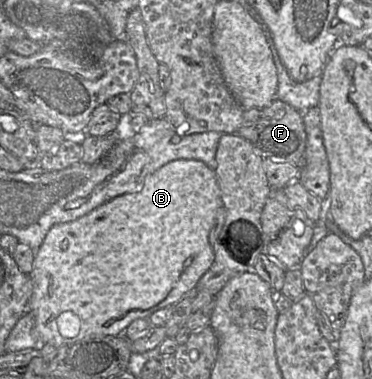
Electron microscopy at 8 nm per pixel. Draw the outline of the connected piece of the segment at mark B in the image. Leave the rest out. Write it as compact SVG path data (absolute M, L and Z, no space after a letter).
M195 159L173 160L146 176L140 191L117 196L94 208L86 215L66 223L56 224L48 231L42 244L35 251L33 269L28 274L32 281L32 296L28 306L34 317L40 338L56 348L72 345L89 335L124 335L129 324L138 318L148 318L152 313L169 305L175 305L186 292L196 288L200 278L212 266L215 255L209 243L209 233L214 225L216 213L222 206L220 189L215 171L204 162Z

